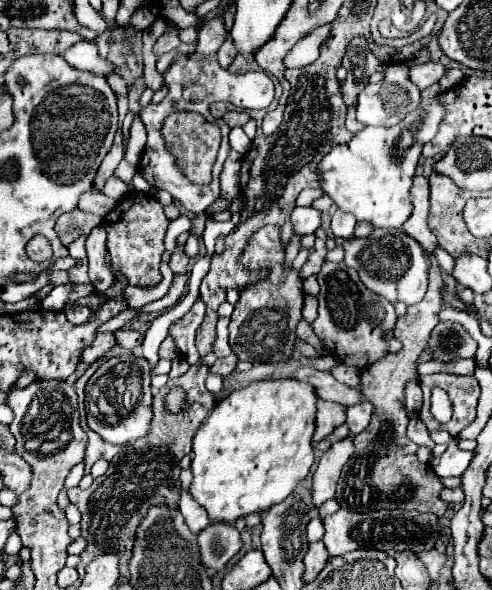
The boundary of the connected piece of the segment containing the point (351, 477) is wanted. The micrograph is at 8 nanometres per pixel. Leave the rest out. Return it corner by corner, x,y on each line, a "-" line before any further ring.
415,176
411,186
411,202
413,202
413,214
403,226
403,232
407,232
411,238
415,238
431,258
431,270
429,270
429,290
423,298
423,302
413,304
407,308
407,314
401,316
393,328
393,336
403,344
399,352
391,352
373,366
369,366
361,376
361,392
365,398
375,406
375,416
367,430
353,436
355,452
353,458
343,466
341,478
337,482
335,500
341,508
347,510
379,510
379,508
401,508
401,510
419,510
419,512
433,512
437,516
443,516
447,510
447,502
441,500
441,492
445,486
441,480
433,474
431,466
421,464
417,460
417,444
413,444
407,438
407,412
405,412
405,386
411,380
417,380
417,366
419,356
425,350
425,342
429,340
429,334
439,322
439,312
443,308
443,290
445,282
441,276
439,262
433,256
433,250
439,246
435,234
429,230
429,182
425,176

